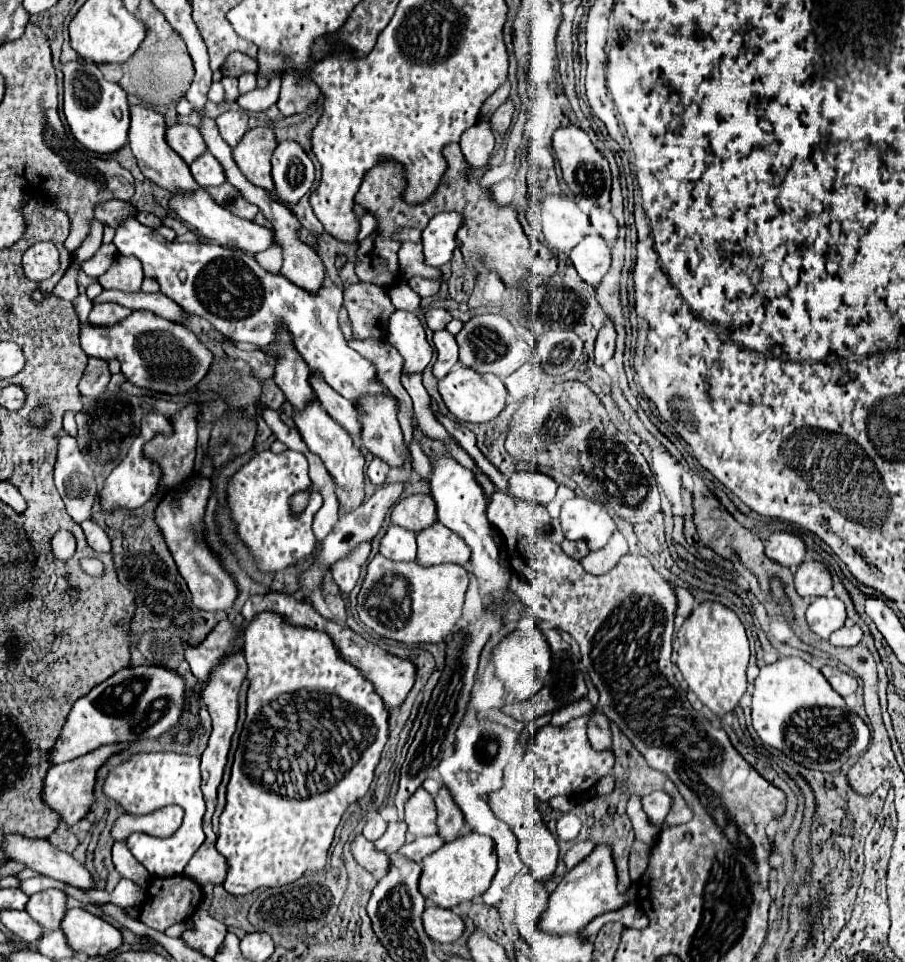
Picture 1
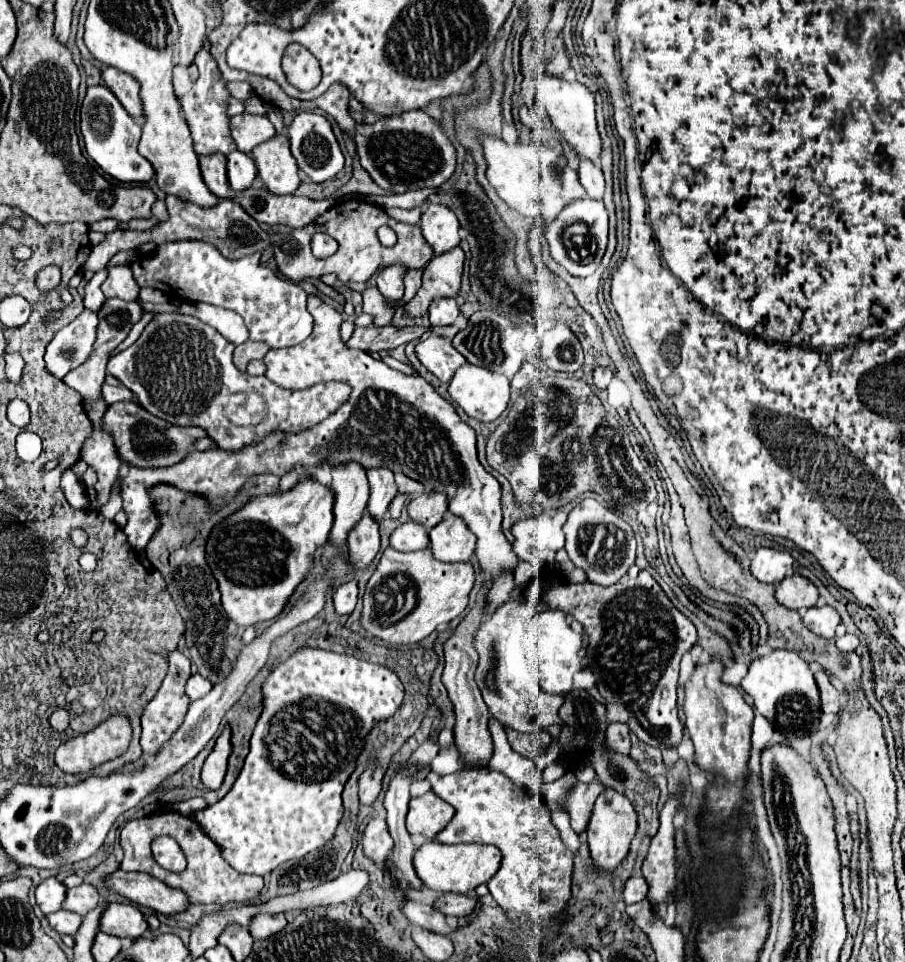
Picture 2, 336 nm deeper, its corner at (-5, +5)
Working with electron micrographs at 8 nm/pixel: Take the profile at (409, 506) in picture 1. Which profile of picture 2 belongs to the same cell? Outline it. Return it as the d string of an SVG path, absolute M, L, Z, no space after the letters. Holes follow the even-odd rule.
M424 493L408 503L408 515L412 521L424 525L426 529L432 529L438 525L448 509L444 493Z

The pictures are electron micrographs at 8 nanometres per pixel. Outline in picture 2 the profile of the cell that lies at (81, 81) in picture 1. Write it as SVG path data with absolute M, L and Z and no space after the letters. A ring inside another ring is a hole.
M92 85L86 91L86 97L82 101L80 111L82 123L82 135L86 143L88 155L114 179L124 183L138 183L138 181L150 181L154 177L154 167L146 157L138 153L138 141L140 141L140 125L128 115L128 111L122 109L116 95L106 85Z

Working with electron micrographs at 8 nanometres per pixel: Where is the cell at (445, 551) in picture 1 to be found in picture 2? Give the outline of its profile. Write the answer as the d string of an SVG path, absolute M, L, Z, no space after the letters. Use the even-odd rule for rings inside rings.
M452 513L444 515L436 527L430 529L430 549L438 561L458 563L468 561L474 553L476 537L468 531L464 521Z

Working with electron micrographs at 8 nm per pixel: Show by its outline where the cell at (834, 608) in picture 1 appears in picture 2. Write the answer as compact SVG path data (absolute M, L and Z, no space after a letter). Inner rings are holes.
M816 605L816 607L810 607L806 613L804 613L804 625L824 637L824 639L832 639L836 635L836 627L840 625L840 615L834 607L830 605Z

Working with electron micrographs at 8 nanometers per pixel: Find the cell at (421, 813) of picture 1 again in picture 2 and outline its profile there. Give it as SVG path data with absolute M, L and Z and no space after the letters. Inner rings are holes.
M430 789L422 797L416 797L410 801L410 811L406 817L406 829L412 835L420 833L426 837L434 837L450 823L452 817L454 817L452 805L448 805L444 799L440 799Z

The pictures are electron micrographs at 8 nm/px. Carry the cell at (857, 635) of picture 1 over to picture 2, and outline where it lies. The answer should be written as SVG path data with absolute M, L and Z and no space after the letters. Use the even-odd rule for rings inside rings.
M846 633L844 637L838 637L838 639L836 639L836 647L838 647L840 651L854 651L854 649L858 647L858 643L860 643L858 637L856 637L856 635L848 635L848 633Z

